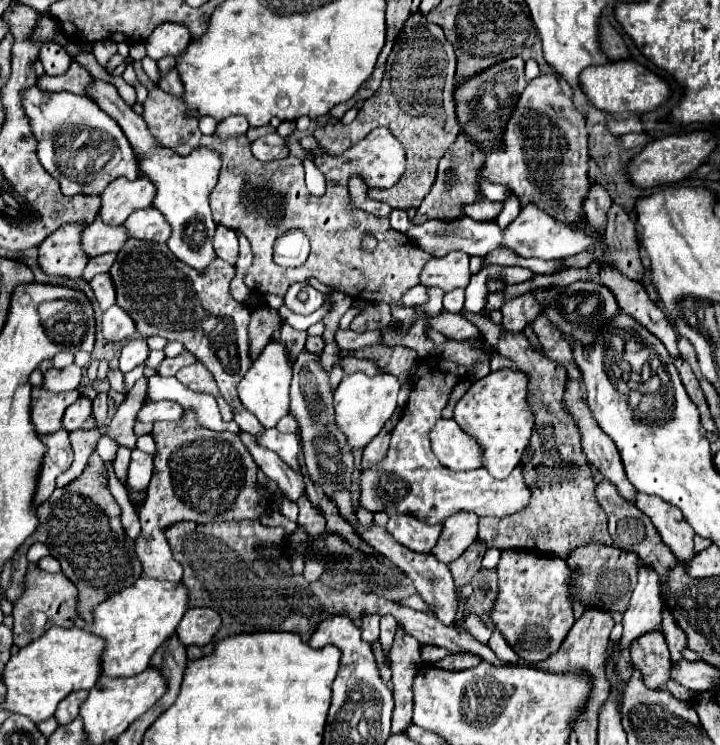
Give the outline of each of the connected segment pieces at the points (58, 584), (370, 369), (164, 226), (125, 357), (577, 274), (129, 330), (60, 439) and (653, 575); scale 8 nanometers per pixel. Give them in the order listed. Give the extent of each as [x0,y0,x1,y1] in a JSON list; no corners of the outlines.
[[13,564,77,648],[343,356,381,376],[123,206,171,242],[119,338,149,372],[485,204,643,317],[103,304,137,344],[35,430,73,506],[617,564,661,680]]

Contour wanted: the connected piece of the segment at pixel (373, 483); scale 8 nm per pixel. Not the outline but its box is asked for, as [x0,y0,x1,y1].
[361,356,531,524]

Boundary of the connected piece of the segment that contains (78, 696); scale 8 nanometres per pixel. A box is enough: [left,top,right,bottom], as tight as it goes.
[55,692,87,724]

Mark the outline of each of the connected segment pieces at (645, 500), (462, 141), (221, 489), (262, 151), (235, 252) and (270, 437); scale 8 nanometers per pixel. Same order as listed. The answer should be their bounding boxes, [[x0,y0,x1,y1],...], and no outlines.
[[635,494,695,566],[413,136,485,224],[135,408,271,582],[251,132,287,162],[213,226,239,264],[257,428,301,472]]

